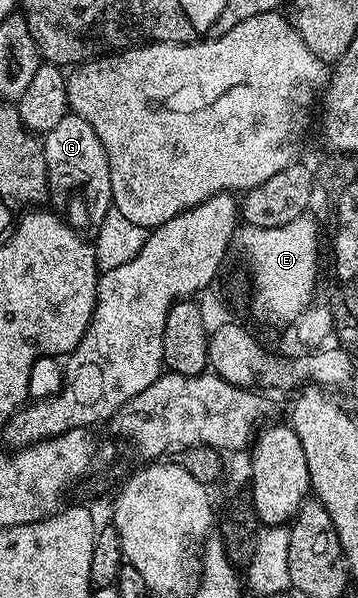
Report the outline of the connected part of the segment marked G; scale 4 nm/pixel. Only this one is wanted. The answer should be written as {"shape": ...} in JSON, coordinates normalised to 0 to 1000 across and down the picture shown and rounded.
{"shape":[[[193,187],[182,197],[120,226],[126,273],[137,283],[137,324],[145,349],[168,358],[218,388],[268,388],[288,375],[288,361],[316,343],[310,328],[310,288],[299,274],[299,254],[265,227],[265,214]]]}

